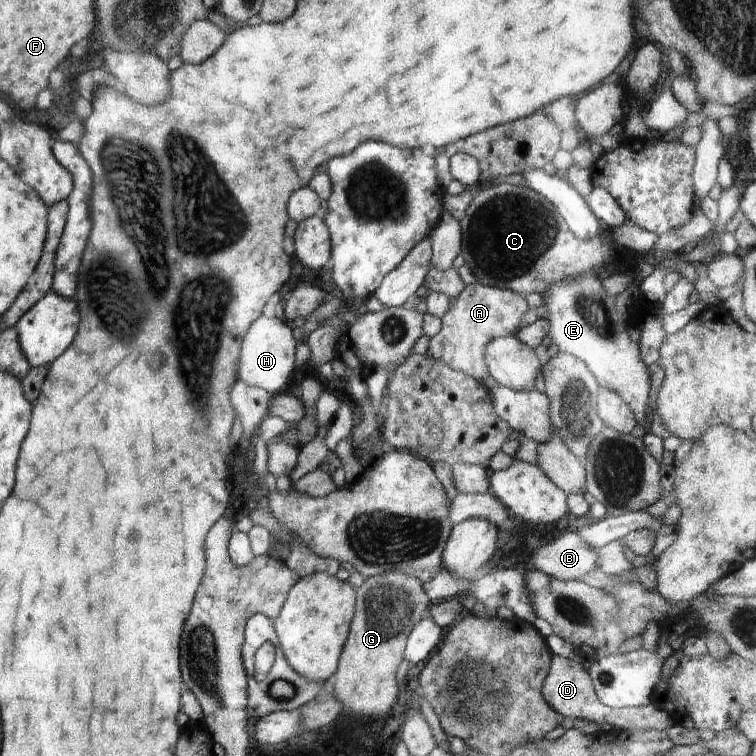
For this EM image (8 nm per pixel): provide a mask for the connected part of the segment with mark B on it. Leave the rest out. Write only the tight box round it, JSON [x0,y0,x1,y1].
[532,532,599,580]

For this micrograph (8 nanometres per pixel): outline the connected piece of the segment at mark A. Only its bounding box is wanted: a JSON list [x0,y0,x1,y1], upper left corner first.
[427,283,528,380]

